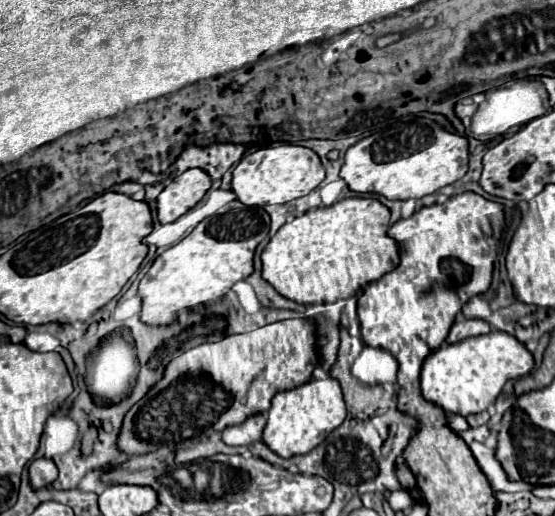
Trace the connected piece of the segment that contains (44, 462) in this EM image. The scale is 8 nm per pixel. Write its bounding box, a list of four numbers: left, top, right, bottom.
[29,459,57,489]

